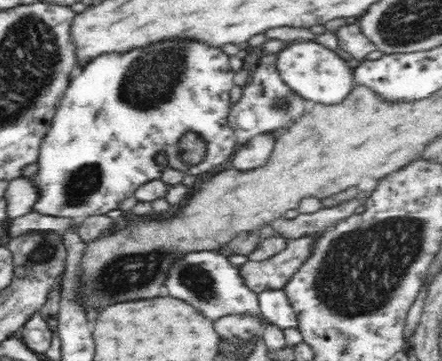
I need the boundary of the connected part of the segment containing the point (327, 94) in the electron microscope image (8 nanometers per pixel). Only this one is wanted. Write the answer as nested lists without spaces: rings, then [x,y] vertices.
[[[314,41],[292,42],[278,53],[278,70],[282,78],[298,94],[304,96],[311,104],[338,105],[341,104],[356,86],[354,68],[346,60],[340,58],[333,50]]]

